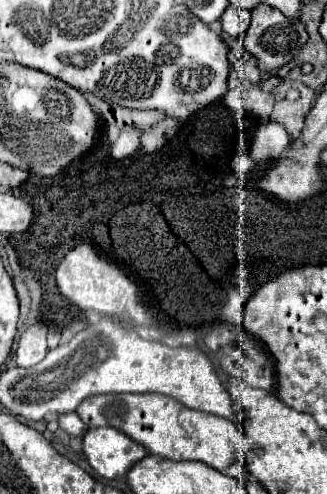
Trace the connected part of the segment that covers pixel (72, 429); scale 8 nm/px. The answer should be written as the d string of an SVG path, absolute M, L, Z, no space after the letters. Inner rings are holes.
M76 412L60 416L60 418L58 418L58 424L60 424L60 428L66 430L70 436L82 436L82 434L88 430L88 426L80 420L80 416L78 416Z

